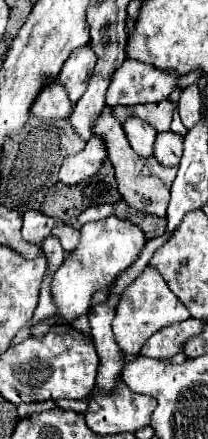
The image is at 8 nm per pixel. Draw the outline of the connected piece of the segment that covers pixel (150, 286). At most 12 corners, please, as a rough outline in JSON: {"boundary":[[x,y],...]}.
{"boundary":[[156,268],[124,290],[116,344],[138,356],[162,326],[190,318]]}

